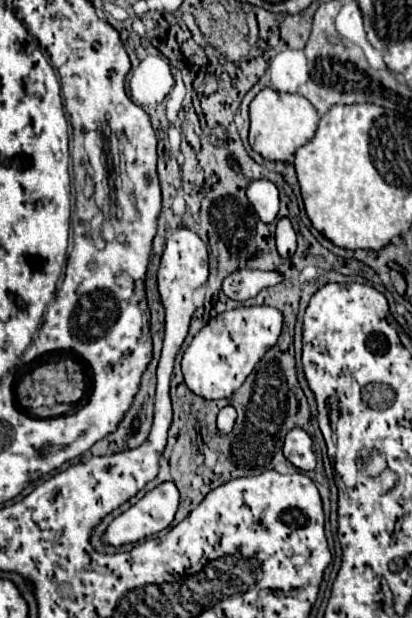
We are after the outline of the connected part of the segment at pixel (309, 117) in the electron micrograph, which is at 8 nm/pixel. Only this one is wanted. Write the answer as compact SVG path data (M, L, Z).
M272 88L260 90L250 102L250 146L262 158L272 162L286 162L296 148L306 144L318 128L316 108L300 94L282 94Z

